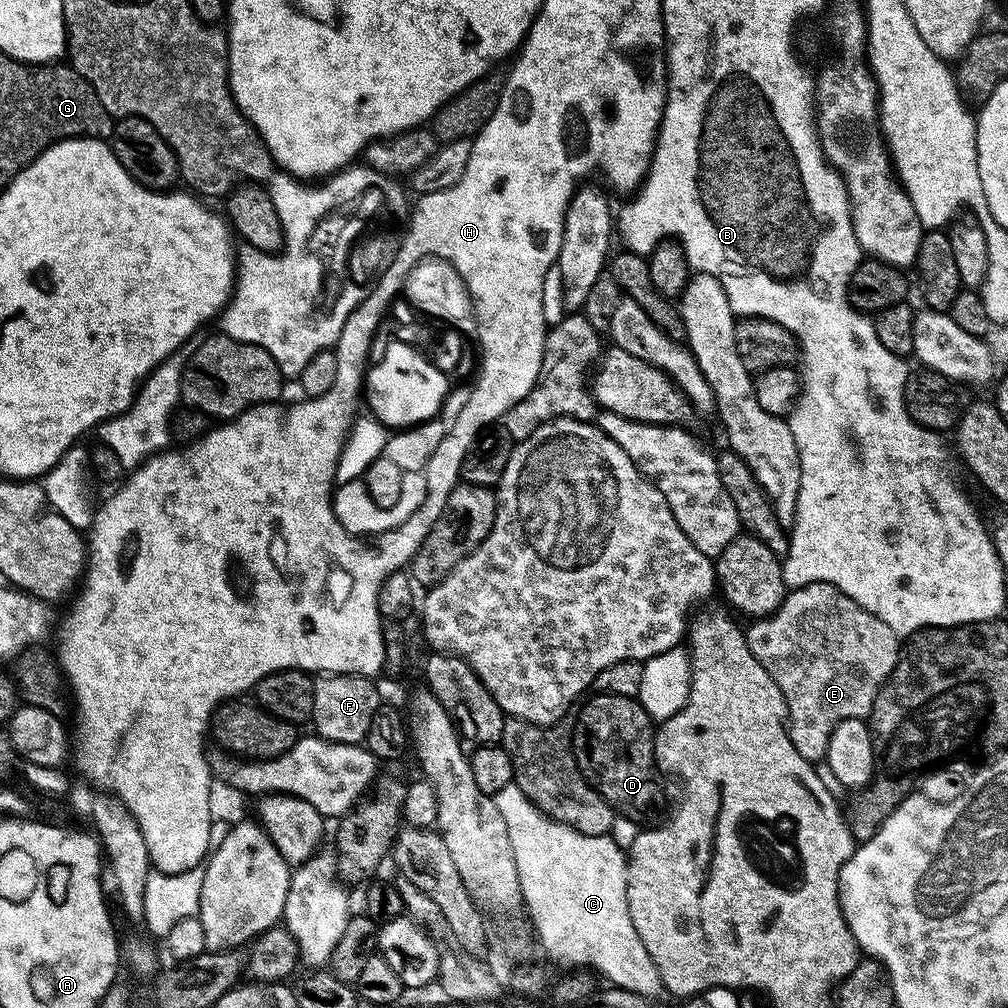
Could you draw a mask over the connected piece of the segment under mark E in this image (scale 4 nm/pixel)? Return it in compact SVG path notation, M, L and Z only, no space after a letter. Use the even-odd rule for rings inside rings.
M814 582L801 588L791 589L785 595L776 612L753 619L749 624L752 625L747 625L746 635L748 637L748 645L750 646L750 654L754 654L754 658L758 658L758 662L762 662L762 666L766 666L770 678L774 678L774 682L778 682L778 690L782 690L784 701L788 707L788 733L798 750L798 754L802 754L802 758L813 762L823 761L828 755L828 743L830 742L832 728L838 726L838 722L843 720L859 720L871 713L876 696L880 692L880 687L888 681L894 666L900 661L901 637L896 636L894 630L890 630L890 626L886 626L886 622L882 622L882 618L870 614L870 610L858 606L858 602L854 602L854 598L842 594L842 590L838 590L838 586L830 586L826 582Z

